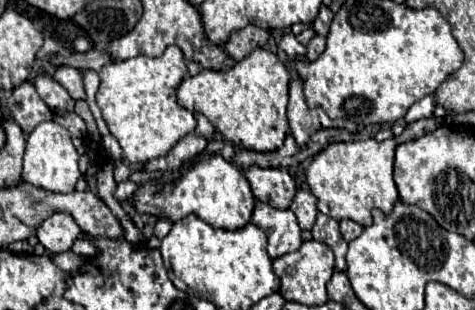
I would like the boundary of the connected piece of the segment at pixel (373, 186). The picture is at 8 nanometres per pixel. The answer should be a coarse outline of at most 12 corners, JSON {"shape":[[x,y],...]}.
{"shape":[[441,119],[407,123],[387,141],[329,143],[307,167],[319,211],[371,225],[393,211],[399,143]]}

